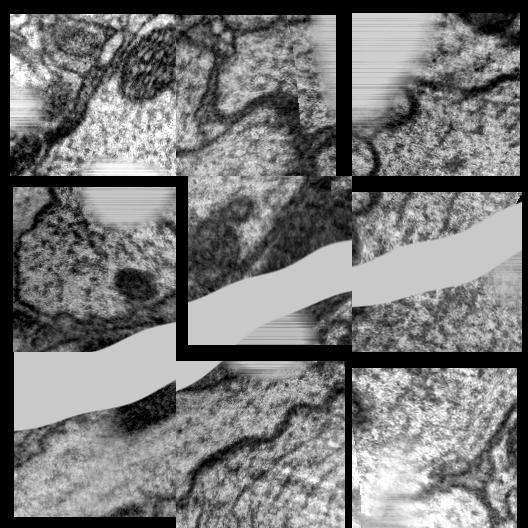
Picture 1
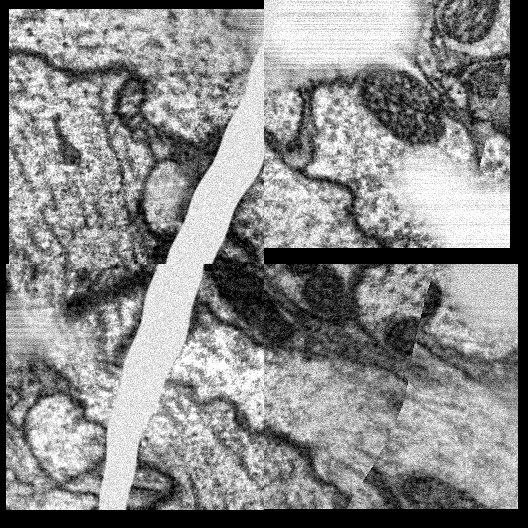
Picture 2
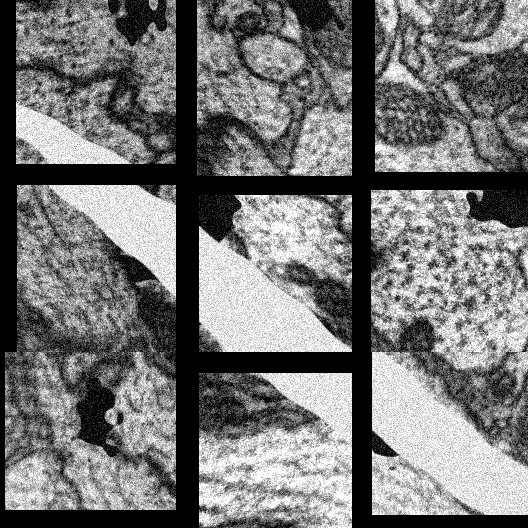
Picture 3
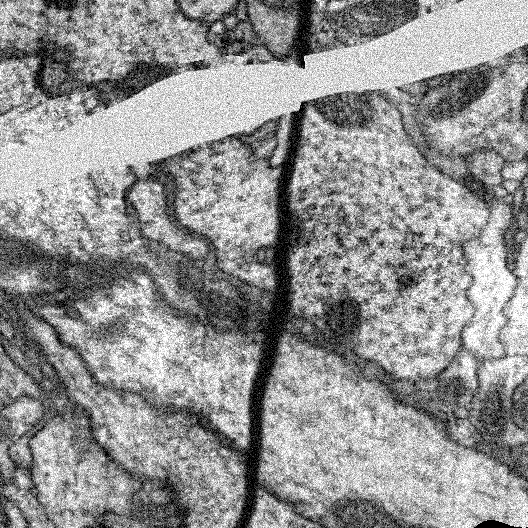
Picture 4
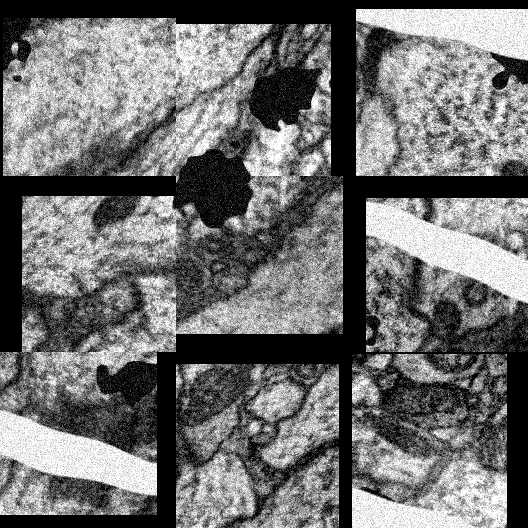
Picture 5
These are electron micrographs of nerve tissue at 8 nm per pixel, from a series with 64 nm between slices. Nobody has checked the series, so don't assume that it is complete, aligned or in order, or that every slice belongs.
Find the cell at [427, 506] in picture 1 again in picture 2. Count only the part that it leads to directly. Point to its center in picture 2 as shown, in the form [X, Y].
[64, 443]

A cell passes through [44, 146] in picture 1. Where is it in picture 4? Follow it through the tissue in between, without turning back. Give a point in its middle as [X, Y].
[494, 286]

